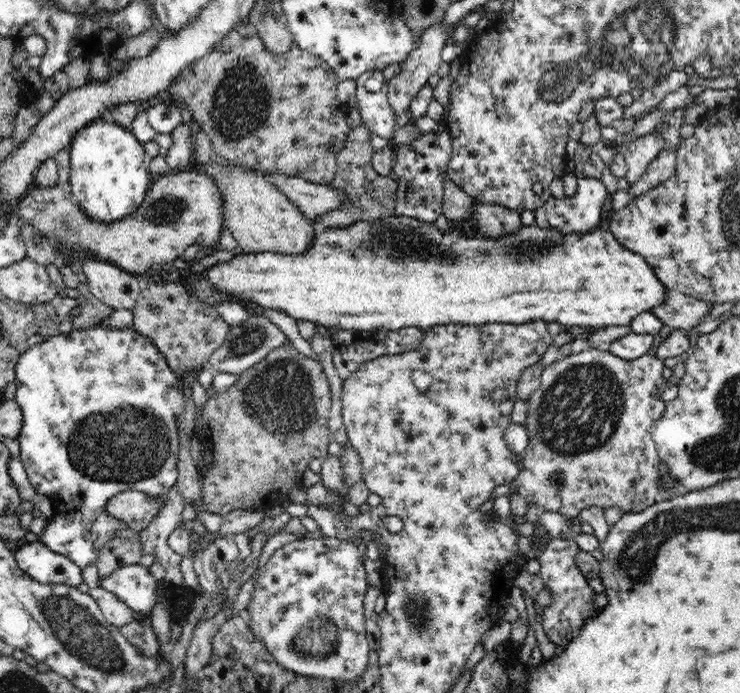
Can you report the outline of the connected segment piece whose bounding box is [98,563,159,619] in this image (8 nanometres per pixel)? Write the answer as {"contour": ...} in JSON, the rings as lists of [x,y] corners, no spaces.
{"contour":[[[131,564],[117,568],[106,578],[98,581],[100,588],[108,590],[122,599],[137,615],[148,619],[158,602],[156,586],[158,580],[150,574],[148,567]]]}

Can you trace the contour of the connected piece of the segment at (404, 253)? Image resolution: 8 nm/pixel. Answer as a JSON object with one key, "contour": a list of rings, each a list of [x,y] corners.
{"contour":[[[392,216],[387,219],[373,222],[359,222],[348,229],[328,229],[316,234],[314,245],[308,253],[298,257],[288,254],[260,253],[259,255],[236,255],[230,262],[219,262],[217,265],[206,269],[203,273],[188,274],[182,278],[182,284],[189,290],[189,294],[199,298],[207,306],[215,308],[220,302],[238,302],[258,304],[259,311],[278,310],[286,312],[295,321],[305,320],[312,325],[323,326],[326,329],[342,329],[344,331],[380,331],[401,330],[407,327],[416,327],[425,330],[438,324],[460,323],[465,325],[476,325],[492,322],[522,323],[532,322],[533,319],[543,319],[544,322],[557,322],[563,328],[580,326],[582,328],[592,327],[602,329],[610,326],[629,326],[631,322],[643,312],[651,312],[658,308],[668,298],[668,288],[660,282],[652,267],[648,265],[644,256],[628,250],[608,230],[592,230],[592,234],[560,234],[556,230],[544,230],[538,226],[523,226],[518,234],[503,237],[500,240],[481,240],[480,235],[474,235],[472,231],[462,223],[451,224],[450,230],[441,232],[435,224],[425,224],[416,218]]]}

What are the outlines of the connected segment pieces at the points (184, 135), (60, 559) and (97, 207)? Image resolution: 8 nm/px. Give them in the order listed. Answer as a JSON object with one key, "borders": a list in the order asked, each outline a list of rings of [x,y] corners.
{"borders":[[[[194,122],[188,125],[181,123],[171,132],[171,137],[173,138],[173,144],[169,148],[165,159],[170,171],[178,172],[193,165],[192,156],[194,156],[194,140],[196,137]]],[[[42,542],[19,544],[14,556],[20,569],[34,581],[73,587],[83,582],[81,568],[72,559],[50,550]]],[[[96,120],[86,126],[69,146],[69,184],[79,210],[98,225],[112,225],[131,217],[148,194],[149,167],[144,162],[144,147],[135,134],[110,120]]]]}

